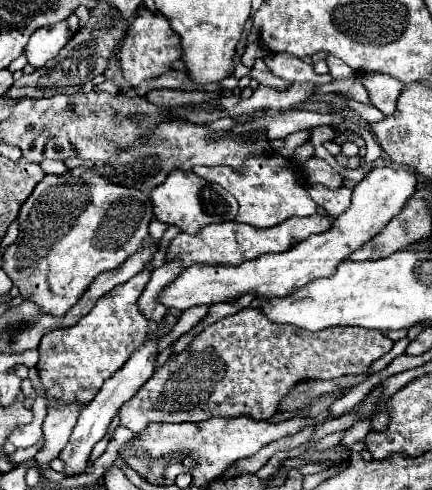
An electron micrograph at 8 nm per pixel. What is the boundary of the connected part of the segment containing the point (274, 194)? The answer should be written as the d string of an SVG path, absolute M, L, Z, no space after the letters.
M258 156L250 158L242 172L240 170L230 170L228 166L194 166L194 174L208 182L220 184L224 190L228 190L232 196L238 200L238 214L234 222L240 224L250 224L256 228L270 228L274 224L280 224L292 216L310 216L316 212L316 204L308 196L306 188L300 184L300 170L292 160L284 158L268 158L268 156Z

